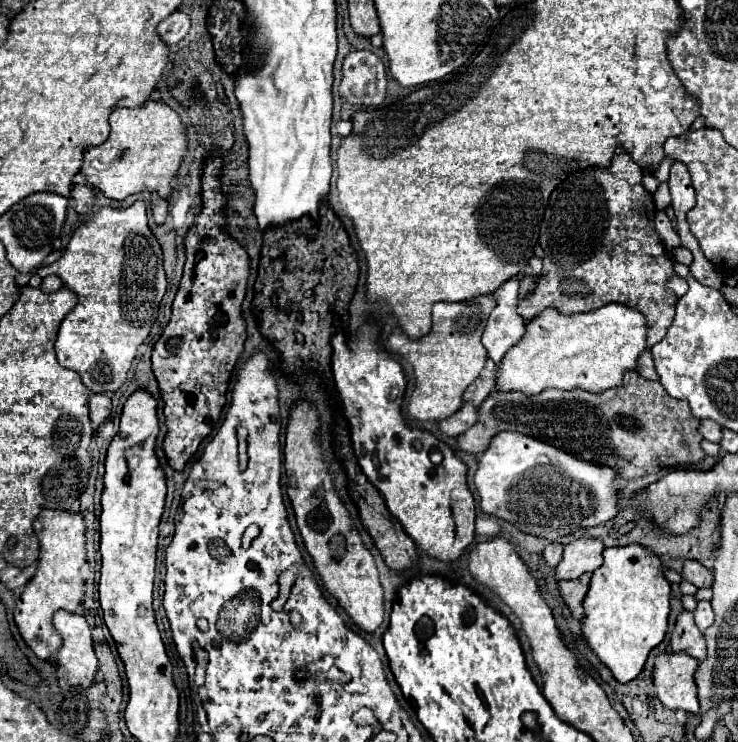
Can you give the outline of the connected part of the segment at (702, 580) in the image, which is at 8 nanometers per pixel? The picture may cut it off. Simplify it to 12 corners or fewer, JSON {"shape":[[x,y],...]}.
{"shape":[[696,560],[684,562],[682,578],[708,588],[714,572]]}

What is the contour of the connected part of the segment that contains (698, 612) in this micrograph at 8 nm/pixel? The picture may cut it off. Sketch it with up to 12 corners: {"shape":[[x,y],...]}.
{"shape":[[698,602],[694,620],[700,632],[714,622],[710,602]]}

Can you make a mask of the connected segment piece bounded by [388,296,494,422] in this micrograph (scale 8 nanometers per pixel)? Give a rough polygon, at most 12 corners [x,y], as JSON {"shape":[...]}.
{"shape":[[494,296],[436,302],[432,332],[388,338],[414,366],[414,420],[460,410]]}

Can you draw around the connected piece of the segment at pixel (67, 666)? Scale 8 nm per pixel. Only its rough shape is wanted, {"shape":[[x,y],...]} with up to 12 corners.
{"shape":[[54,614],[58,684],[92,686],[98,660],[84,616]]}

